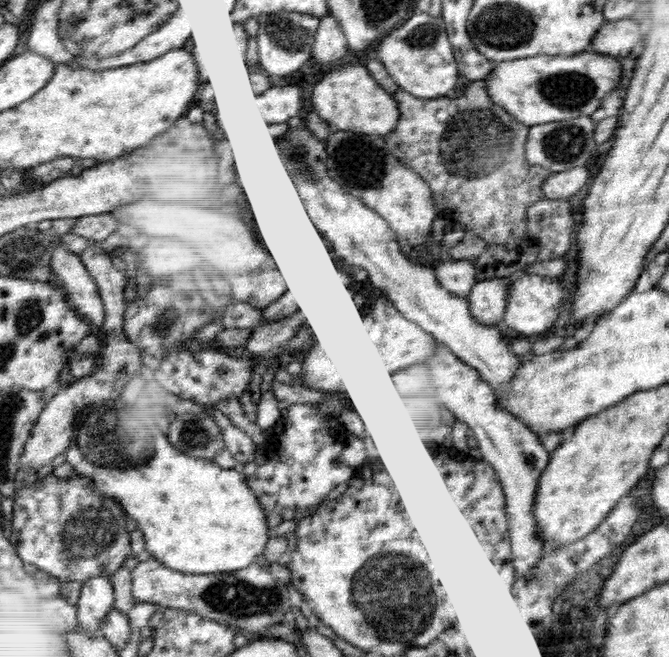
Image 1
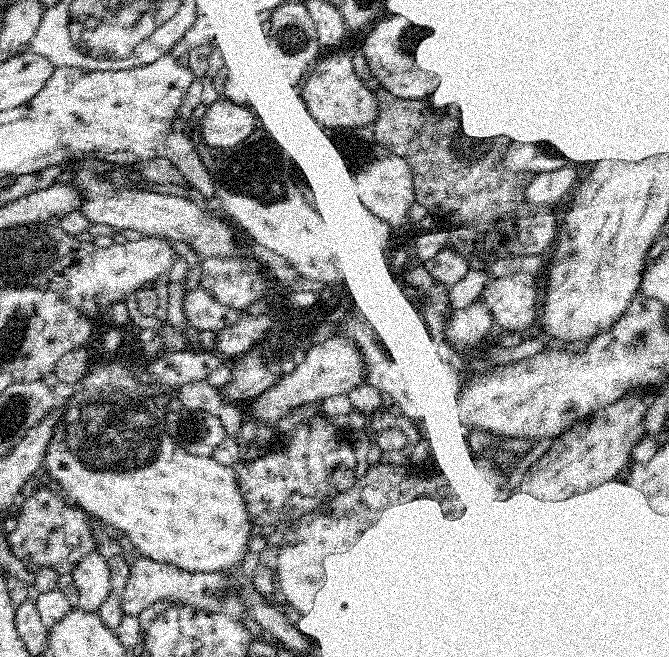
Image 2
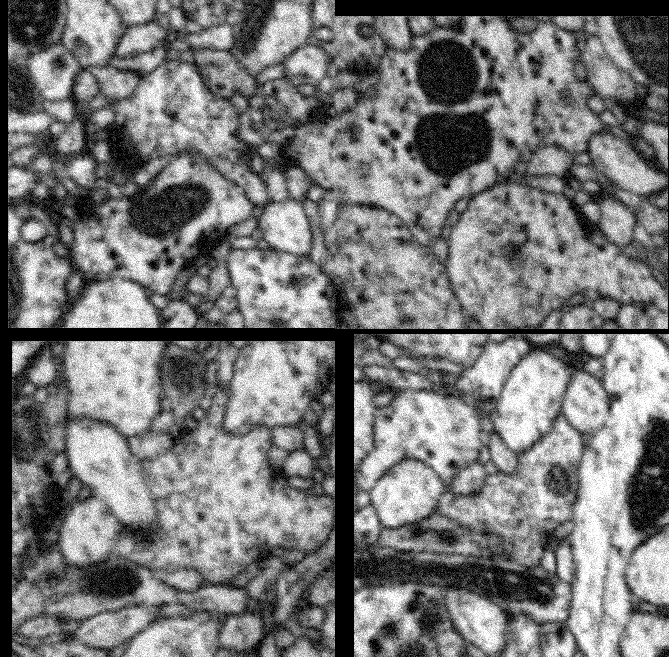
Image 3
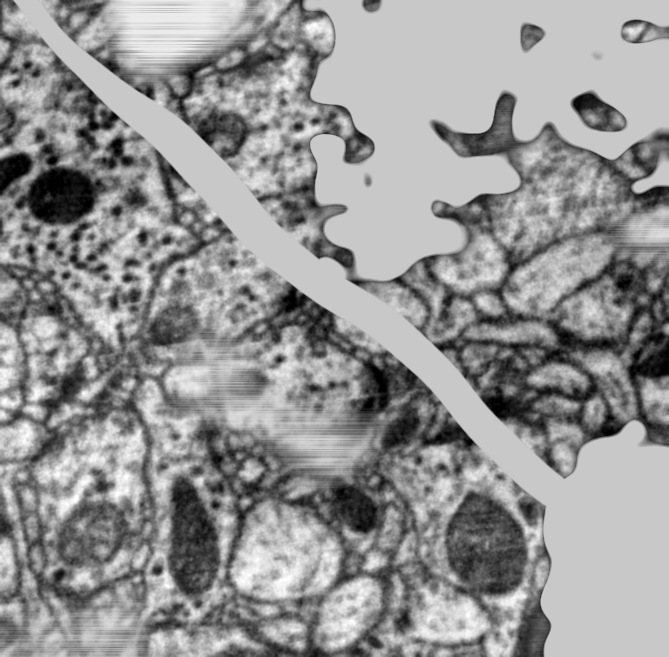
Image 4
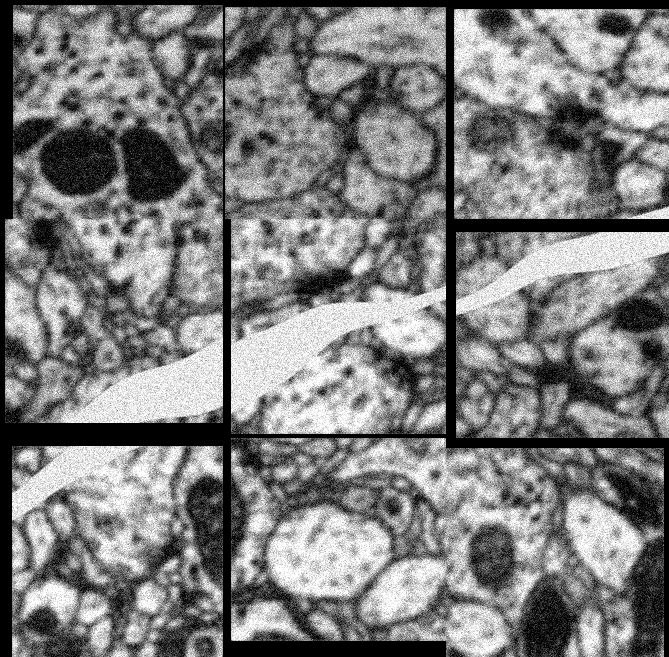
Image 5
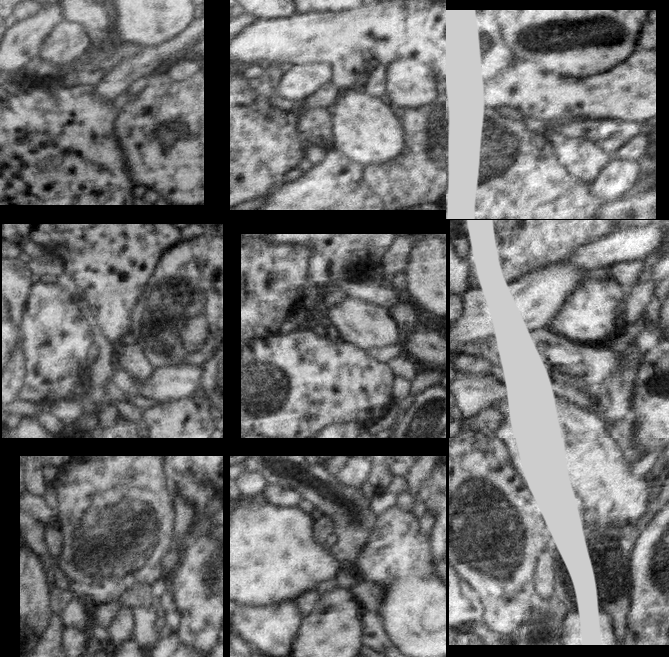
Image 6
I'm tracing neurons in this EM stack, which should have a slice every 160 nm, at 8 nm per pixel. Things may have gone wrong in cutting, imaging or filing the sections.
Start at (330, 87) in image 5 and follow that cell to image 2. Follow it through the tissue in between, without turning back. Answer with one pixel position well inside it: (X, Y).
(225, 125)

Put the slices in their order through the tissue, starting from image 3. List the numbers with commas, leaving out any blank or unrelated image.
3, 5, 4, 6, 1, 2

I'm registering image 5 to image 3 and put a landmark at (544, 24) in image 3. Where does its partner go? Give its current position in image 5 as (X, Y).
(38, 57)

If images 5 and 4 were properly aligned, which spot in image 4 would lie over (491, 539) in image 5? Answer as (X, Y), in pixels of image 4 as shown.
(484, 528)

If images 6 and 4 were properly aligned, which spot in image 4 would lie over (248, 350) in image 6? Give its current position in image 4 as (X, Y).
(231, 343)

